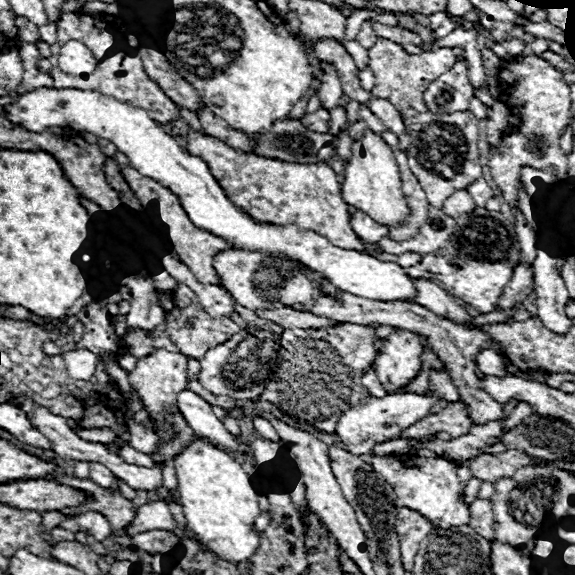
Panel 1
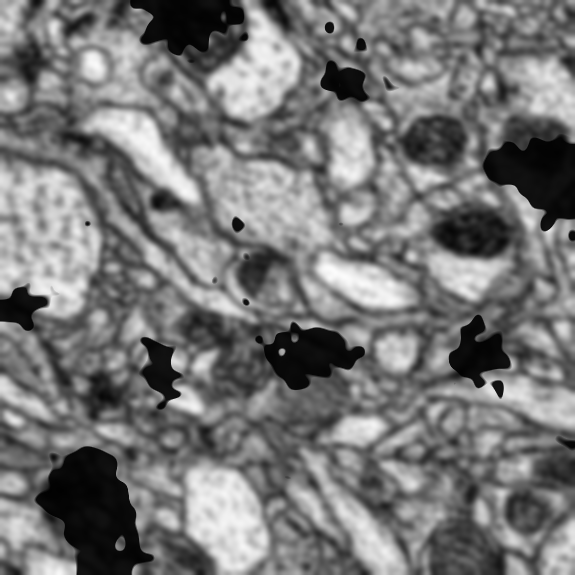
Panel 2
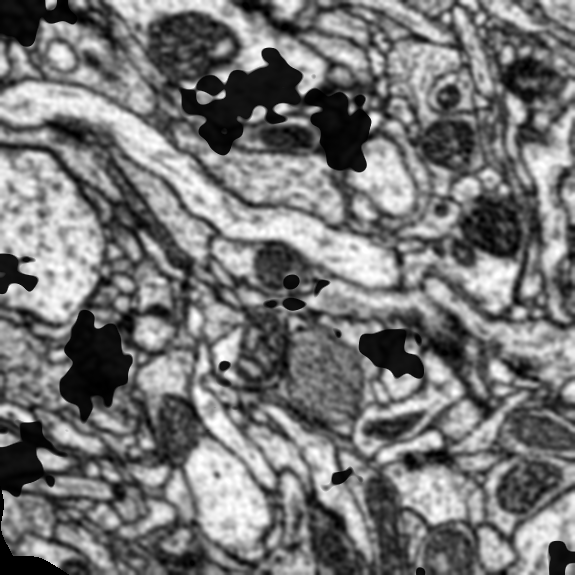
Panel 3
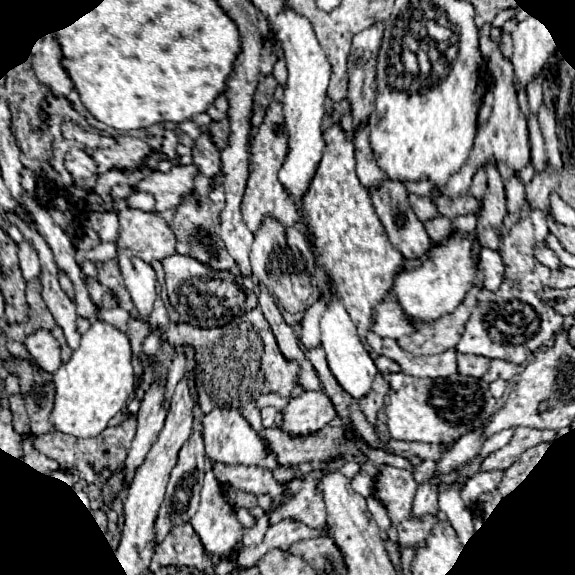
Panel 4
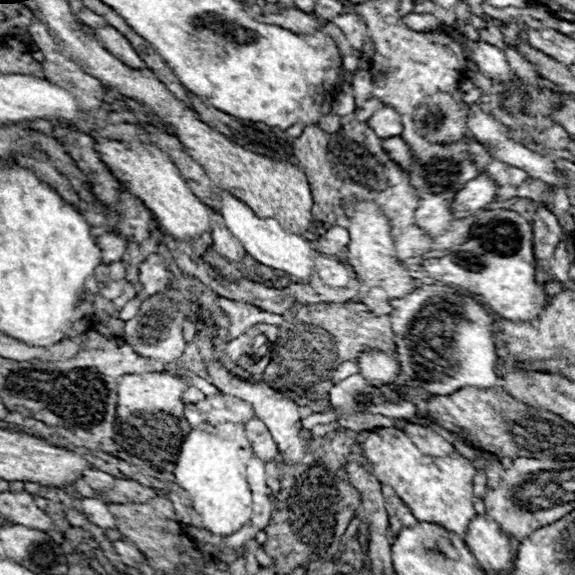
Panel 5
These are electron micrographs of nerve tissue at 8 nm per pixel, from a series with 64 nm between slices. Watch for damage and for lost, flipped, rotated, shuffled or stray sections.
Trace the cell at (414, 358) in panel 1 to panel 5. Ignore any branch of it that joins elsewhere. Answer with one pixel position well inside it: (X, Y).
(378, 367)

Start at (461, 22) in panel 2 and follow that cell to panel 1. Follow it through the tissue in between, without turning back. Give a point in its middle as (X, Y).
(458, 5)

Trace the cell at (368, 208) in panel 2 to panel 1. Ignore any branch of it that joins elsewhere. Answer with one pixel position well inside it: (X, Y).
(363, 226)

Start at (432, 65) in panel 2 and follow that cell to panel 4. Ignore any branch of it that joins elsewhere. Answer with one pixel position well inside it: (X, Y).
(547, 258)

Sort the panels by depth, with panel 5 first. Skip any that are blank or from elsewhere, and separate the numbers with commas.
5, 3, 1, 4, 2

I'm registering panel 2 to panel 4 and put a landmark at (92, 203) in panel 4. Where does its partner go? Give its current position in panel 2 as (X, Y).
(115, 380)

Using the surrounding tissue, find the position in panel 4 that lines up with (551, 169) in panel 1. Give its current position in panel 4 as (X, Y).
(562, 411)

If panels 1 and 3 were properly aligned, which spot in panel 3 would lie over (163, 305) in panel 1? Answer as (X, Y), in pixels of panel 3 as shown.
(169, 298)

